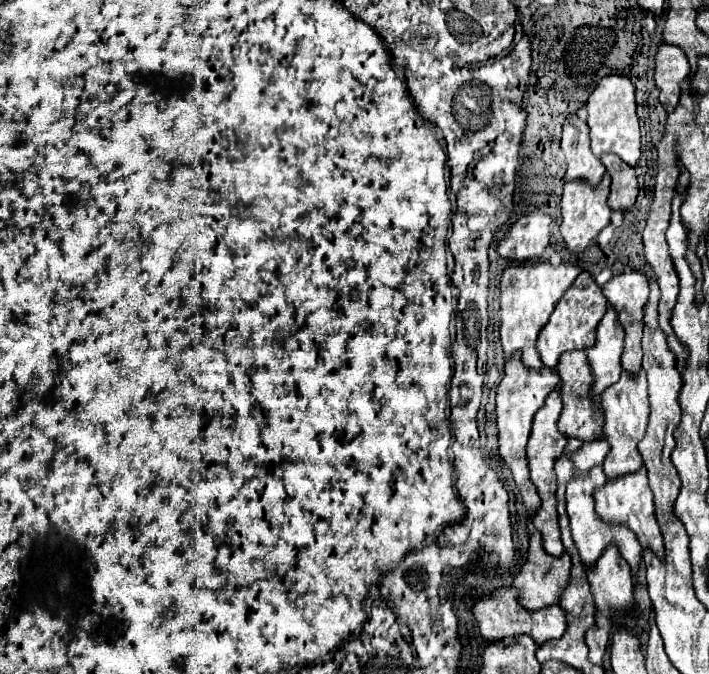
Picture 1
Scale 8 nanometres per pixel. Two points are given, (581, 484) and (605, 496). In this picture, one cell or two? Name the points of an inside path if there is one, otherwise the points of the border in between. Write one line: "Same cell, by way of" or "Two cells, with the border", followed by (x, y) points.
Two cells, with the border (609, 478), (605, 485), (595, 490), (595, 508), (598, 515), (607, 524), (622, 524)

